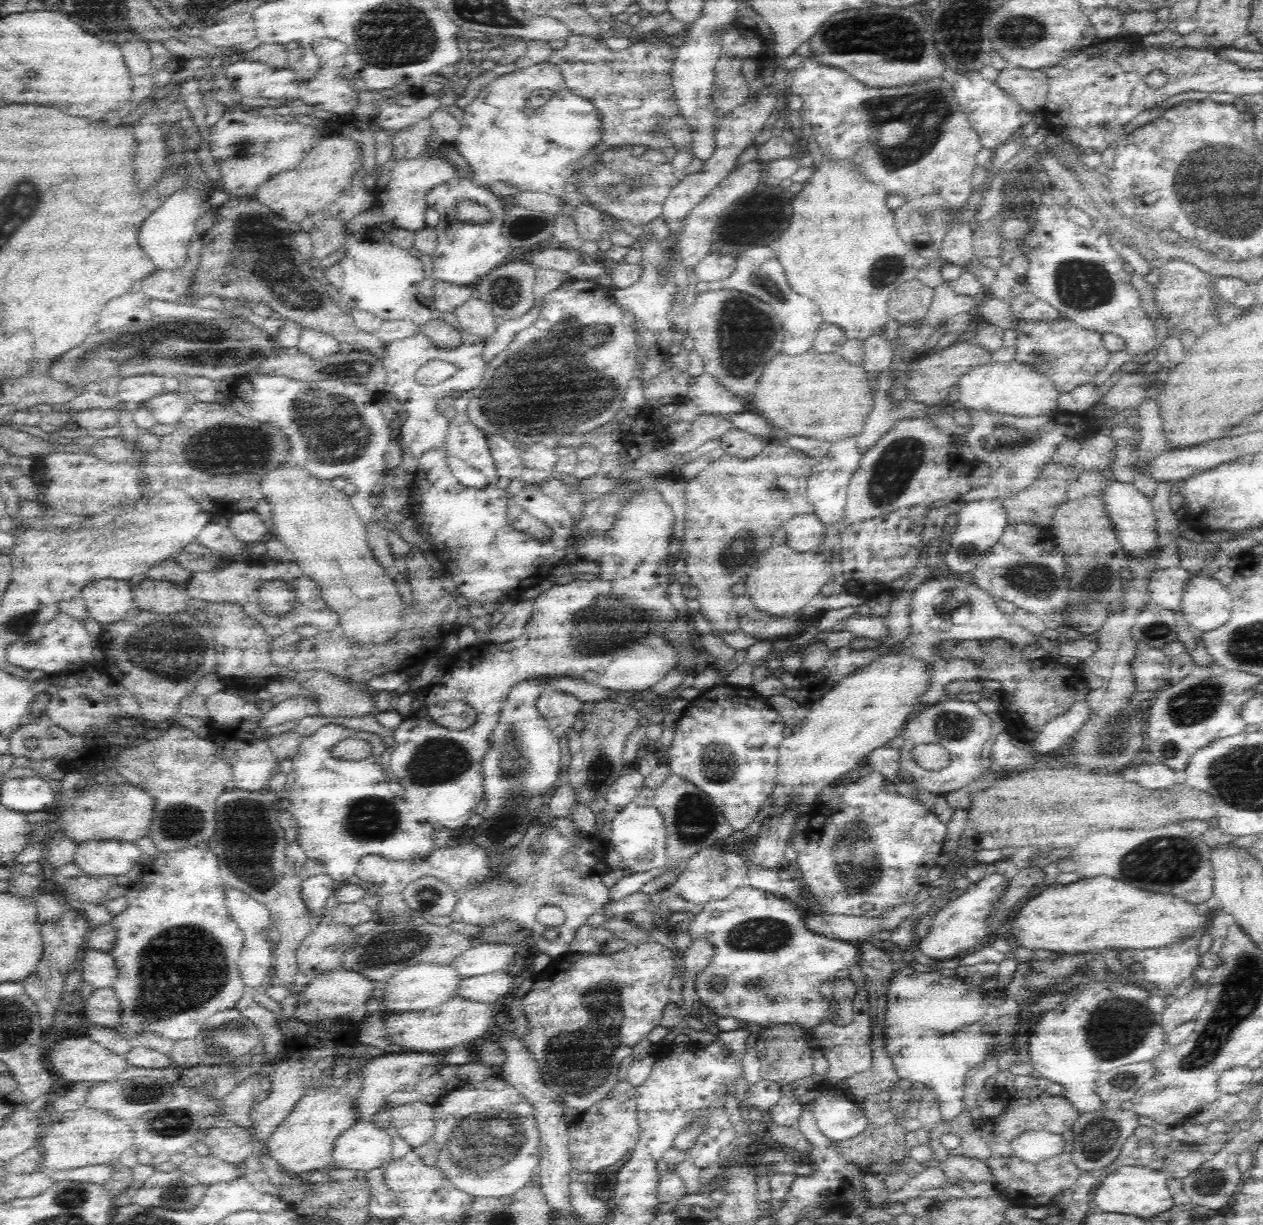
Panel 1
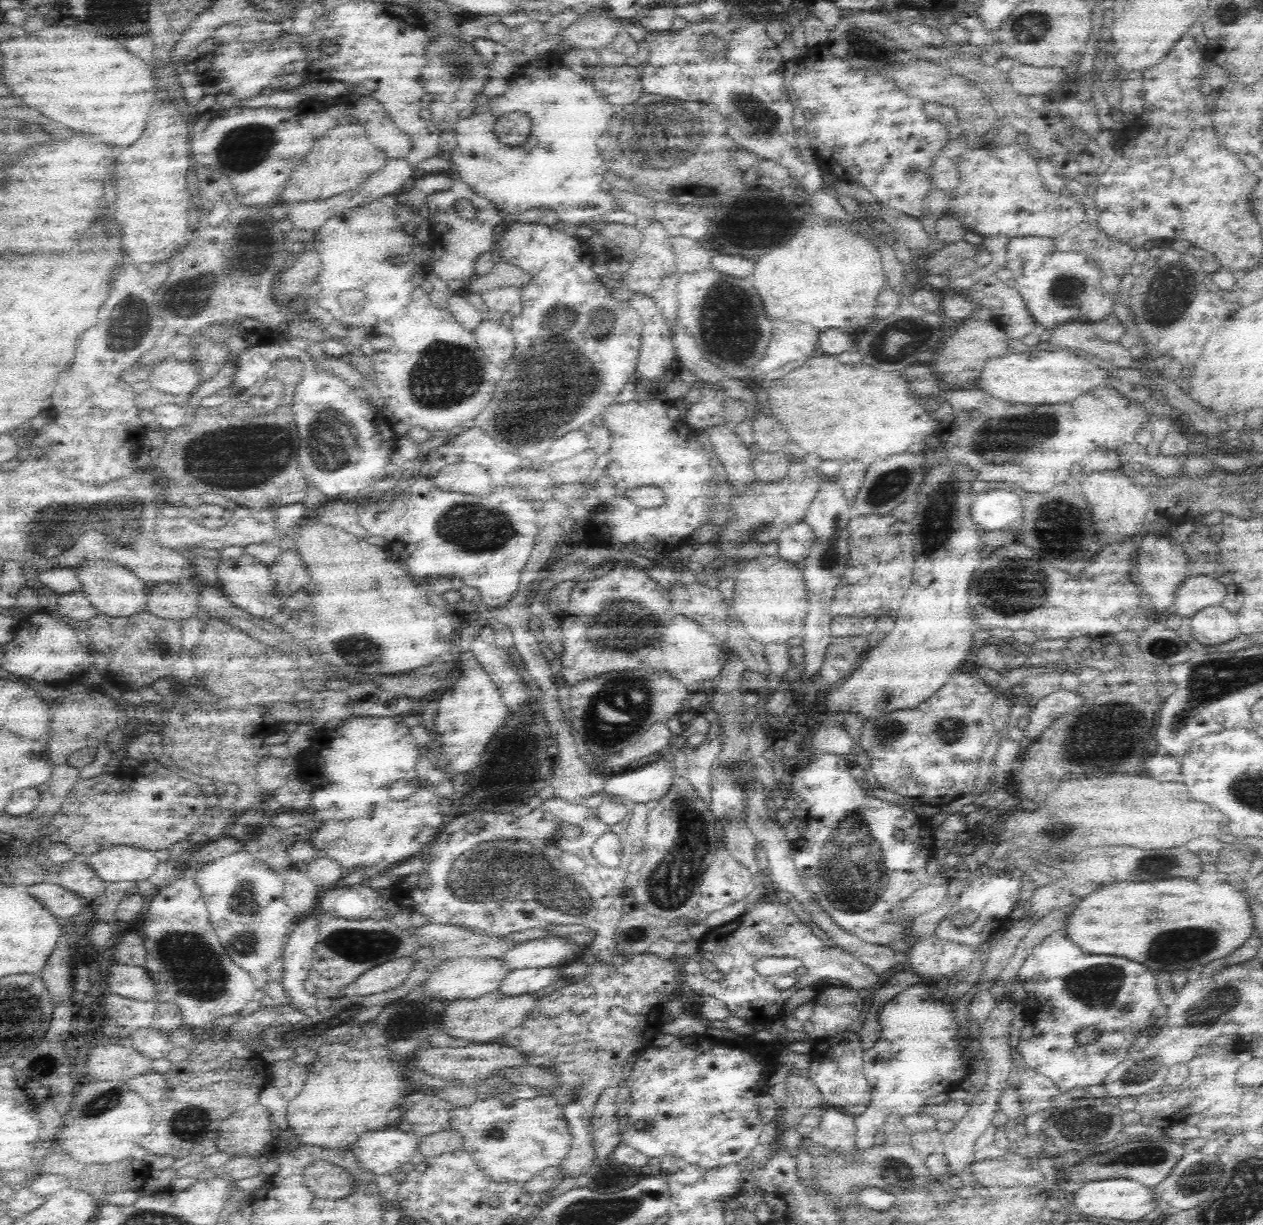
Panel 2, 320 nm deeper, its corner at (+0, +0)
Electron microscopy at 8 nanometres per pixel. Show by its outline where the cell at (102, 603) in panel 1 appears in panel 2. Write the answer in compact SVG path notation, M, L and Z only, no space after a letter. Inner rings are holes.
M94 561L84 563L81 567L76 568L75 572L78 574L80 583L82 583L82 592L88 597L98 615L118 619L145 610L151 586L142 583L131 570L110 561Z

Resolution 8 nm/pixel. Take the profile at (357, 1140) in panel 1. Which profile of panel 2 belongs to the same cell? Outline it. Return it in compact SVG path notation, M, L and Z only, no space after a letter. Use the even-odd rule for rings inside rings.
M386 1128L382 1131L365 1132L353 1144L353 1153L359 1163L368 1173L375 1176L394 1173L400 1171L404 1164L412 1162L414 1156L418 1154L418 1145L421 1138L412 1130L401 1131L398 1128Z

